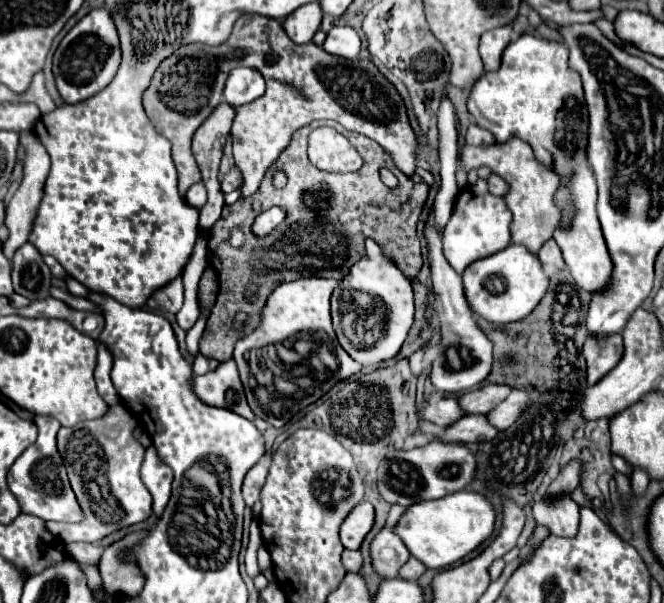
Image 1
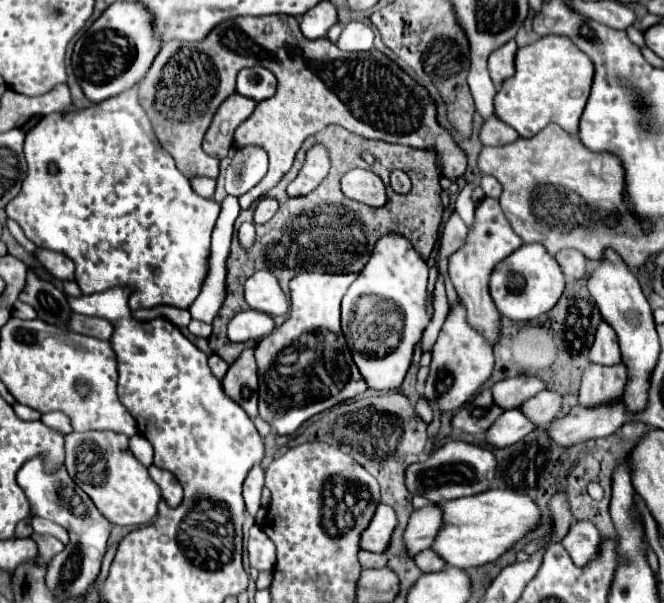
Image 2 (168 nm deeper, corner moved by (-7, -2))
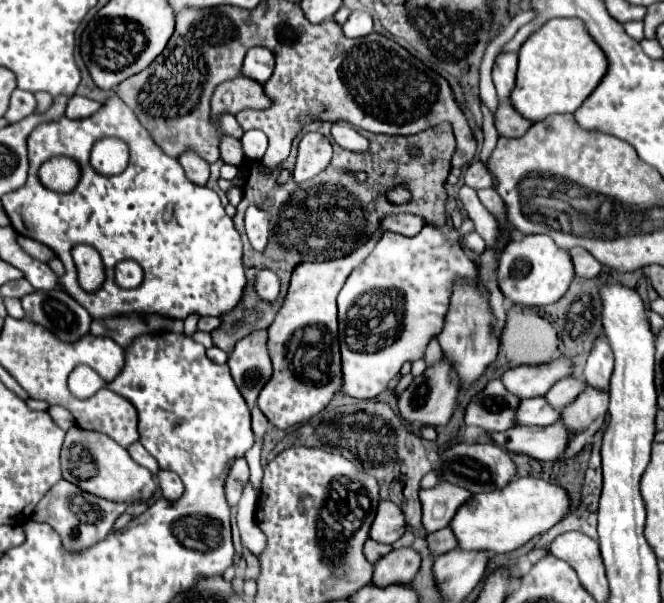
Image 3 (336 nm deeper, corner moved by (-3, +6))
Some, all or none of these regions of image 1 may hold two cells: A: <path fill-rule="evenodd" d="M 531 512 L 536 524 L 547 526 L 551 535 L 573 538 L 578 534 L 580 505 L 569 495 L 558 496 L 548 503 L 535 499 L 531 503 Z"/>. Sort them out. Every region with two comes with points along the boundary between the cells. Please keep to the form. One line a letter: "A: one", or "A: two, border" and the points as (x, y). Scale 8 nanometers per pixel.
A: one

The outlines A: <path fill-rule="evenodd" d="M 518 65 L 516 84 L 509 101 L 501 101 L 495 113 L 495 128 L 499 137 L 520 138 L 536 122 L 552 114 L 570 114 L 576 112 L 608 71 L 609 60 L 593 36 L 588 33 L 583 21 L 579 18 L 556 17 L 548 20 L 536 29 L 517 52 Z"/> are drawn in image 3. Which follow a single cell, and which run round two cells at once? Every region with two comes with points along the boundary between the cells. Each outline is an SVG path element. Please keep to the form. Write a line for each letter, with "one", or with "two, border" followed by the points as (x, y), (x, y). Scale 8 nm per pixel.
A: two, border (509, 100), (522, 115), (535, 122)

